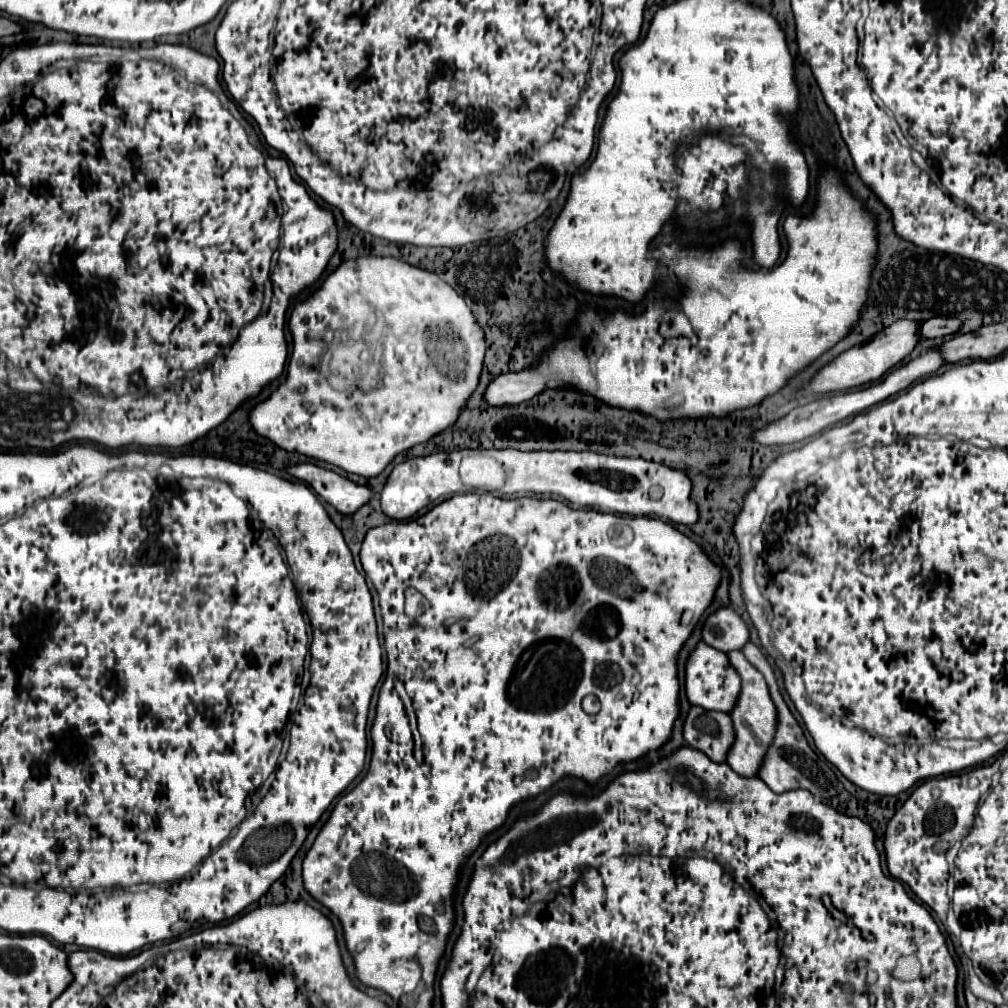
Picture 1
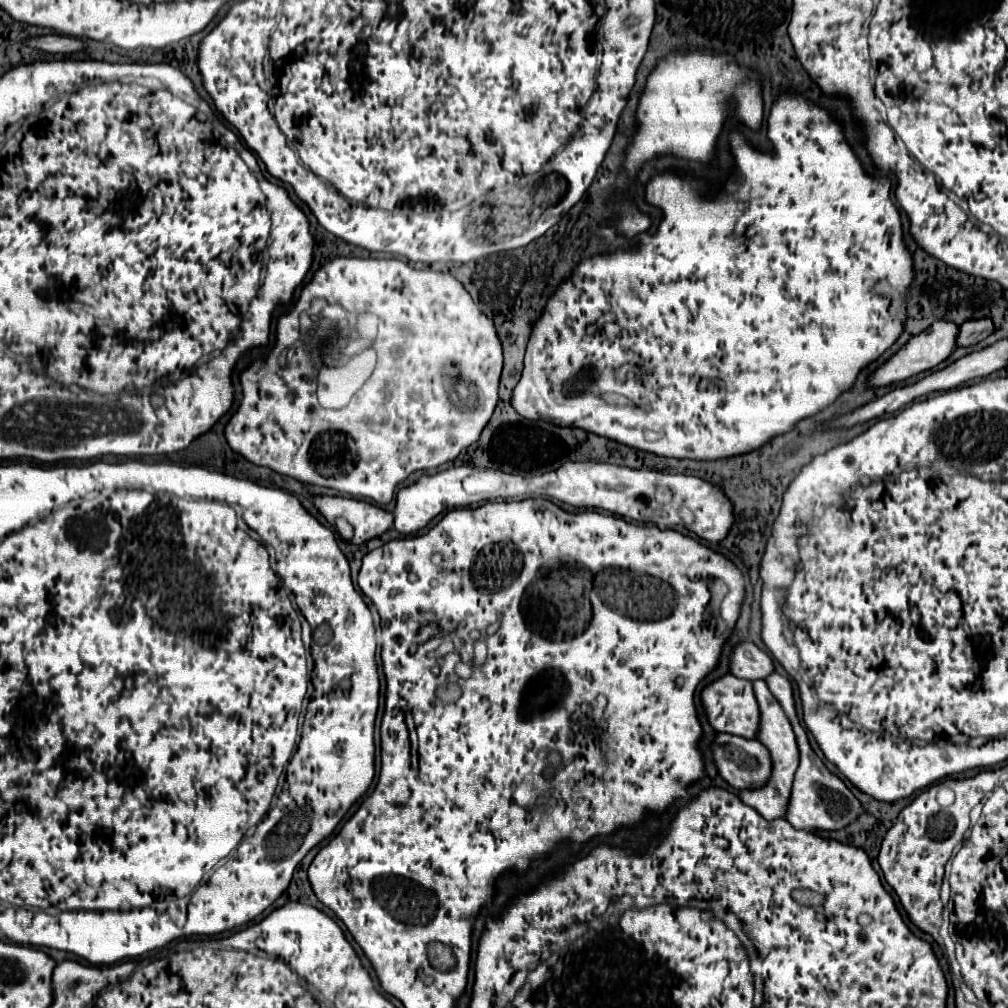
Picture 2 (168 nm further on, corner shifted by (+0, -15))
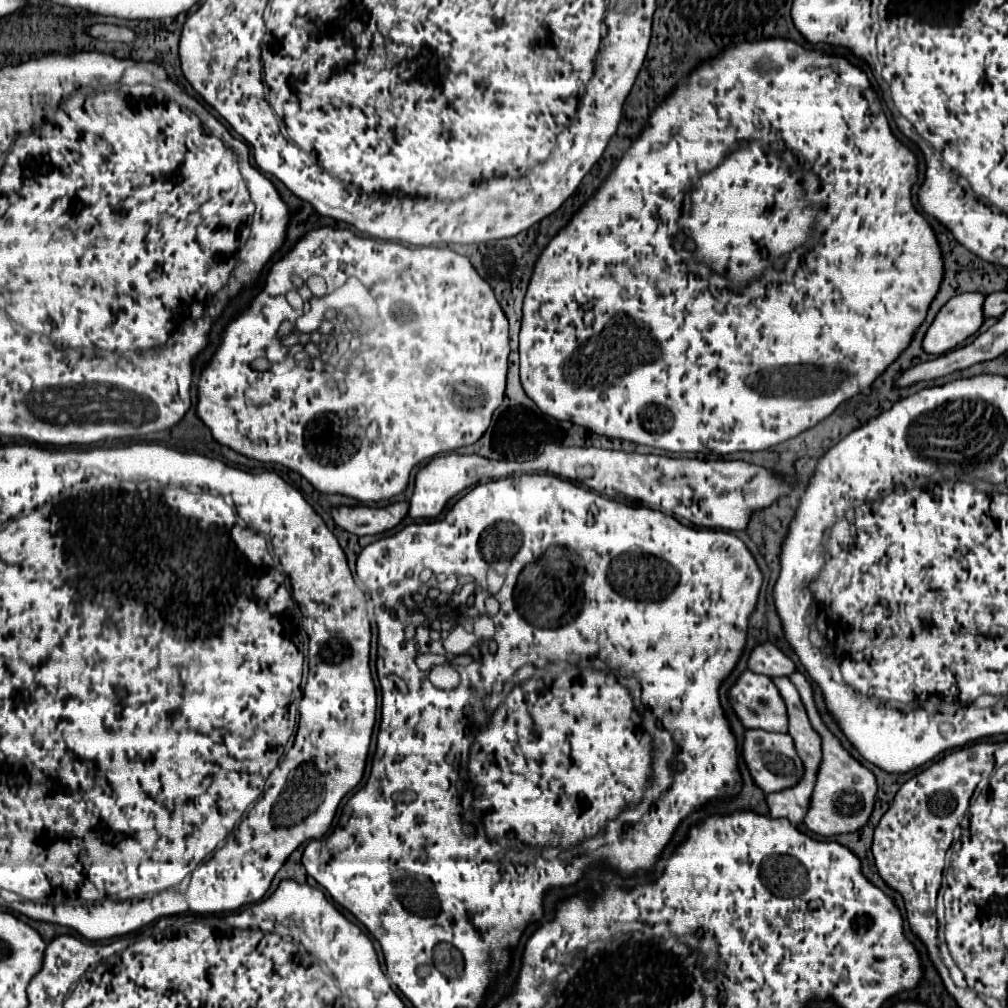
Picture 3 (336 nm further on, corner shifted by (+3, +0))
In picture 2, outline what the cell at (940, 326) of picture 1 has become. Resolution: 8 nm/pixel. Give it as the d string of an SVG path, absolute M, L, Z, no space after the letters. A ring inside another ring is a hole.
M971 320L959 326L959 334L955 338L957 348L967 348L973 346L981 340L985 340L993 332L993 322L991 320Z

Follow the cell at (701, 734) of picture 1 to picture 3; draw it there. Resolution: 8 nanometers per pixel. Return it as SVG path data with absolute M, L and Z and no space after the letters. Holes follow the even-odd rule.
M748 729L746 739L744 739L744 761L750 769L756 785L764 793L778 793L778 791L790 789L790 787L798 785L804 777L804 763L800 761L796 747L794 747L794 739L790 735Z

